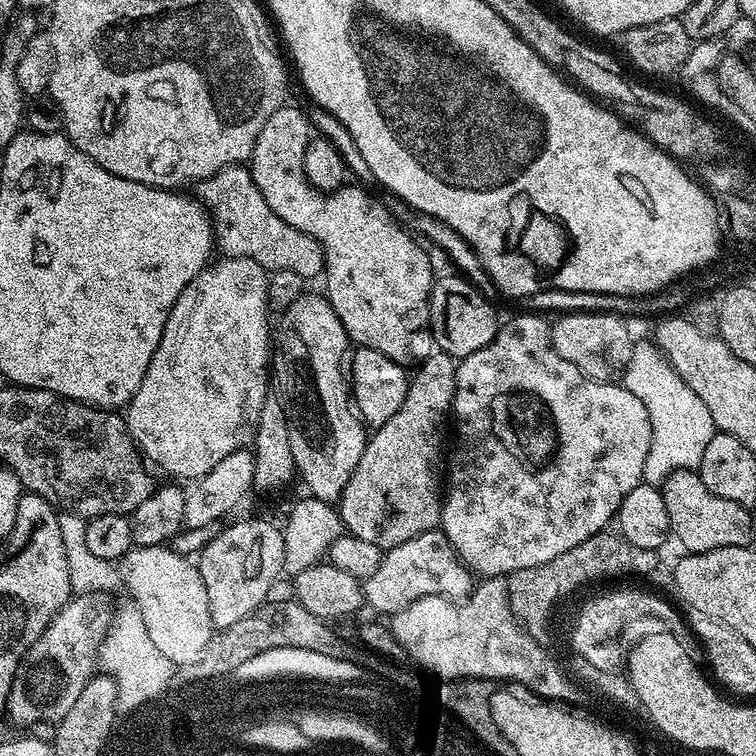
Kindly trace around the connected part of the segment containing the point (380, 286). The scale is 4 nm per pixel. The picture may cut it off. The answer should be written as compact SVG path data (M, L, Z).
M285 106L274 110L274 114L270 114L270 118L266 118L266 126L262 126L262 134L258 134L258 142L254 142L254 150L252 151L252 159L250 161L250 171L254 182L258 186L258 190L262 190L262 198L266 198L266 206L270 206L270 210L274 210L274 214L278 214L278 218L282 218L286 222L290 222L290 226L294 226L298 230L302 230L306 234L310 234L324 248L324 270L322 273L322 281L328 289L326 295L328 301L334 306L334 310L338 314L338 318L342 322L342 326L348 331L349 341L353 345L361 348L369 348L370 350L378 350L378 354L386 354L386 358L390 358L394 362L405 366L415 366L420 361L433 352L434 345L432 343L432 323L430 322L430 298L432 297L432 286L434 283L434 275L432 276L432 264L428 261L428 256L415 244L413 233L405 230L401 223L395 219L383 207L381 201L375 196L372 197L368 190L363 187L347 188L341 186L335 191L323 192L315 188L307 180L304 173L303 159L306 155L308 141L314 136L313 125L309 121L309 113L303 108L291 108Z

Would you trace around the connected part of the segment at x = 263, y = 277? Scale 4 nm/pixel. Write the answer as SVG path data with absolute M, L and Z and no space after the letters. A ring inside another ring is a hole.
M220 258L209 263L198 273L194 279L182 290L178 302L170 310L166 318L166 326L162 330L162 338L158 342L158 350L154 350L154 358L150 358L150 366L142 378L142 386L132 396L132 401L126 405L126 423L128 432L140 449L143 459L149 465L157 464L164 472L169 472L172 476L177 476L177 481L195 481L197 478L206 475L218 462L235 452L247 449L253 443L255 430L258 426L259 415L262 412L263 402L270 389L270 328L268 332L268 316L270 309L268 306L268 278L269 273L258 262L250 258Z

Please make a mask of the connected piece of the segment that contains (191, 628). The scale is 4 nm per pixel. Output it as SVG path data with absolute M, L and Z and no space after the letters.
M167 545L134 546L117 561L121 587L132 596L154 646L174 665L189 658L192 646L199 646L213 635L209 598L199 567Z

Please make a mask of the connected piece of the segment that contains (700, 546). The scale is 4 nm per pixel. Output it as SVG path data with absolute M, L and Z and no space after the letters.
M680 468L676 472L671 472L664 479L662 485L664 501L666 502L666 514L668 515L668 526L673 537L680 539L680 544L689 553L709 552L718 550L726 546L749 547L751 538L749 509L740 505L738 502L731 501L727 498L720 498L712 494L710 490L703 485L699 471L691 468Z

